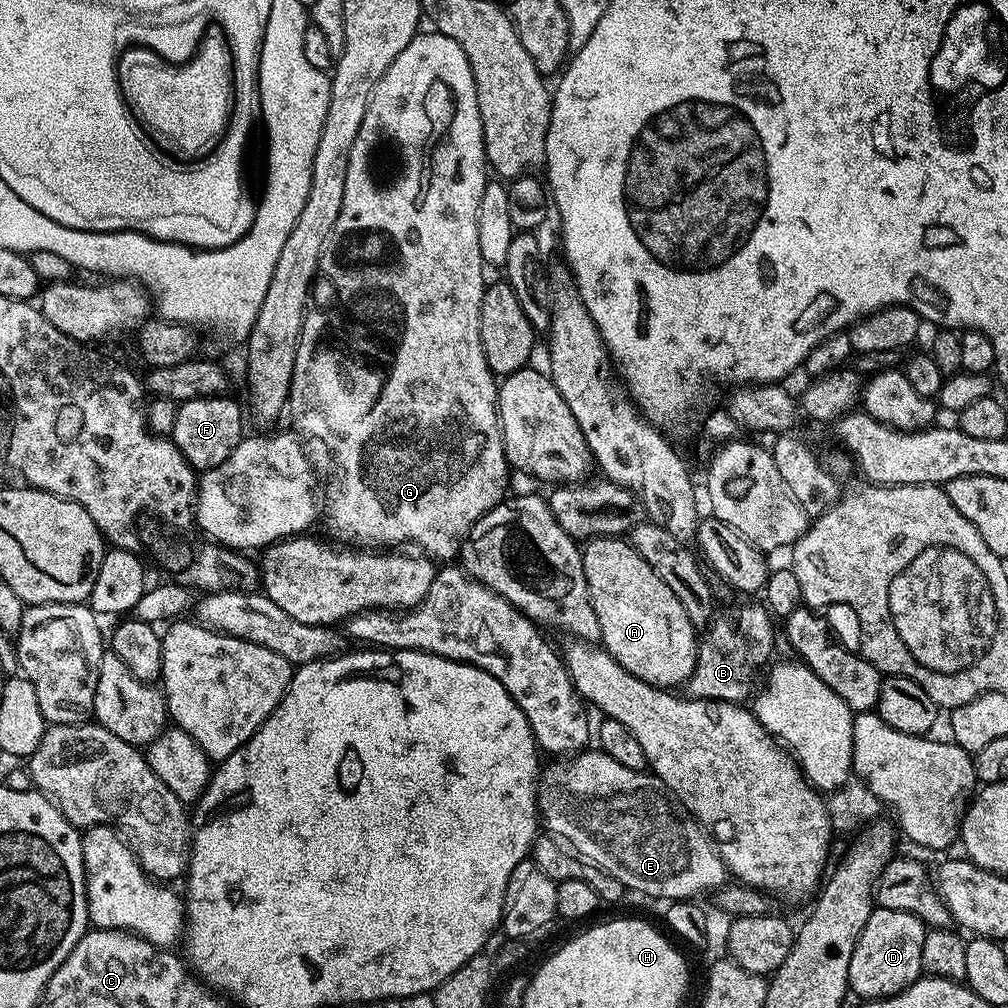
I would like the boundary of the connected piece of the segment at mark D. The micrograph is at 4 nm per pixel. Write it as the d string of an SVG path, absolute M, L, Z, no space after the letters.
M877 907L870 914L858 942L854 958L850 958L848 986L853 997L861 996L864 1002L897 996L921 979L922 942L926 925L917 916L902 910Z

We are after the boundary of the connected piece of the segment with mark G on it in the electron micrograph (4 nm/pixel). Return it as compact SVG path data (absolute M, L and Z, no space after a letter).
M435 30L427 31L421 31L415 36L406 46L406 50L402 50L402 54L398 54L398 58L394 58L394 62L390 62L390 70L386 70L386 74L382 74L382 78L374 86L372 96L369 98L368 105L366 106L366 118L362 118L362 126L358 126L358 134L354 134L354 146L350 146L350 162L346 162L346 188L342 193L342 211L338 213L338 222L334 222L334 230L330 230L328 243L325 244L324 252L320 256L318 272L322 280L324 276L324 292L328 295L328 300L320 300L317 304L315 301L314 306L309 307L308 311L304 314L302 330L300 331L298 346L296 347L294 374L292 375L292 385L288 391L286 408L289 413L292 411L293 425L291 424L291 427L305 437L313 436L314 439L321 440L332 451L332 456L336 459L336 477L333 478L332 489L328 492L328 513L325 516L323 513L322 516L322 522L324 518L324 524L328 527L329 534L327 533L327 535L333 541L339 542L344 546L363 546L368 550L392 550L397 546L404 546L400 544L417 544L420 547L417 549L433 561L452 562L457 559L466 537L472 531L472 527L494 505L505 499L506 492L504 492L504 487L508 484L510 465L504 453L504 443L502 442L502 434L500 433L500 416L496 413L498 380L497 377L492 375L490 366L486 362L486 354L482 354L482 334L480 333L480 307L482 306L482 298L484 297L486 287L486 279L484 280L486 261L484 261L482 254L478 250L478 202L482 202L482 190L490 182L490 176L484 173L484 168L486 169L484 131L482 130L482 118L478 110L476 83L474 82L474 74L470 70L470 62L466 58L462 46L458 46L458 42L454 42L454 38L450 38L446 34Z

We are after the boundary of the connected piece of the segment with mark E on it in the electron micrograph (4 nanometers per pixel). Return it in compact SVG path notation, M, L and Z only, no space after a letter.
M585 750L571 758L560 758L557 759L555 762L552 762L552 765L545 767L543 769L542 775L539 777L538 780L538 816L539 819L542 821L543 827L544 824L549 833L551 835L559 838L575 855L585 859L588 861L589 864L593 864L594 866L598 866L601 868L603 872L606 874L610 874L614 878L618 878L618 882L622 882L625 886L625 889L631 890L632 888L636 892L641 892L644 896L657 896L658 899L664 900L663 902L688 902L691 901L693 898L700 898L696 896L700 896L703 894L703 892L708 892L708 894L715 893L717 888L723 888L726 881L729 879L730 873L727 868L724 866L724 859L721 858L720 853L717 852L715 843L710 839L707 832L704 831L703 828L700 827L699 824L696 823L695 820L691 818L683 818L684 820L679 820L678 817L675 816L674 813L672 813L672 808L670 805L668 805L669 797L666 795L666 789L664 787L664 784L656 779L655 776L649 774L647 771L639 772L638 770L630 770L626 766L622 766L622 762L614 762L614 758L610 758L610 754L606 754L605 752L599 751L599 750Z

